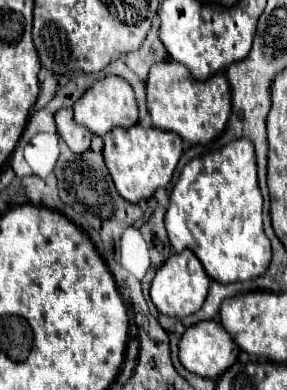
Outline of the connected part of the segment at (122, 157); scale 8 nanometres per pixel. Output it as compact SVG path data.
M135 124L131 128L115 128L109 134L105 134L103 140L105 164L115 182L115 188L125 200L133 204L151 198L157 188L167 188L183 152L183 140L179 138L179 134L165 132L153 126L143 128Z

